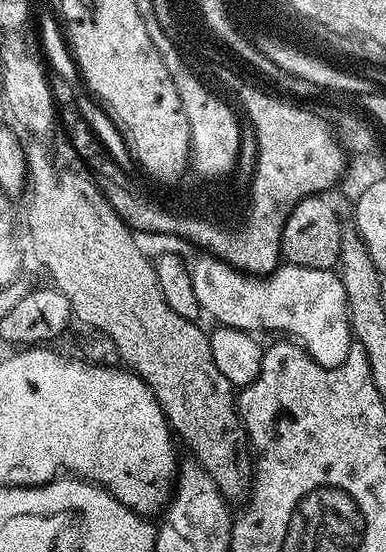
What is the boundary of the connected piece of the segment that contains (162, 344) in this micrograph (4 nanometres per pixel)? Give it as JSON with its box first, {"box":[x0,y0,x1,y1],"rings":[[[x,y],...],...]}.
{"box":[24,156,252,500],"rings":[[[30,156],[26,159],[24,194],[25,197],[30,197],[30,203],[26,206],[26,230],[30,233],[30,246],[34,249],[34,254],[38,257],[39,264],[50,273],[50,278],[54,281],[51,283],[68,300],[71,315],[77,321],[79,318],[80,321],[87,322],[90,328],[95,331],[108,335],[112,340],[112,344],[116,344],[119,359],[149,386],[155,400],[162,405],[162,411],[166,413],[166,420],[170,424],[171,431],[175,435],[182,434],[183,440],[186,441],[187,446],[194,453],[191,454],[193,461],[200,463],[208,472],[208,476],[212,476],[212,480],[218,485],[218,491],[222,493],[223,498],[227,500],[233,500],[233,498],[245,499],[252,481],[252,454],[248,449],[246,429],[242,426],[242,419],[238,417],[235,387],[231,386],[228,380],[224,380],[224,375],[220,373],[220,368],[216,368],[216,360],[212,360],[209,333],[205,329],[202,331],[197,326],[199,324],[197,321],[176,316],[176,312],[172,312],[172,308],[168,308],[168,300],[164,300],[164,296],[158,287],[158,277],[154,271],[154,262],[151,259],[146,259],[146,254],[138,247],[137,240],[126,231],[126,222],[121,218],[121,213],[106,202],[98,183],[93,177],[87,176],[85,178],[78,170],[57,170],[52,159]]]}

